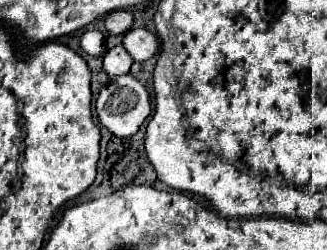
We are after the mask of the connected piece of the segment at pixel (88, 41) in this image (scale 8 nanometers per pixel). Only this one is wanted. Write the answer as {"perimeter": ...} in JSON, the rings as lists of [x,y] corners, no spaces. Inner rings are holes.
{"perimeter":[[[90,29],[82,35],[80,39],[80,47],[88,53],[88,55],[104,55],[106,47],[104,47],[104,35],[96,29]]]}

